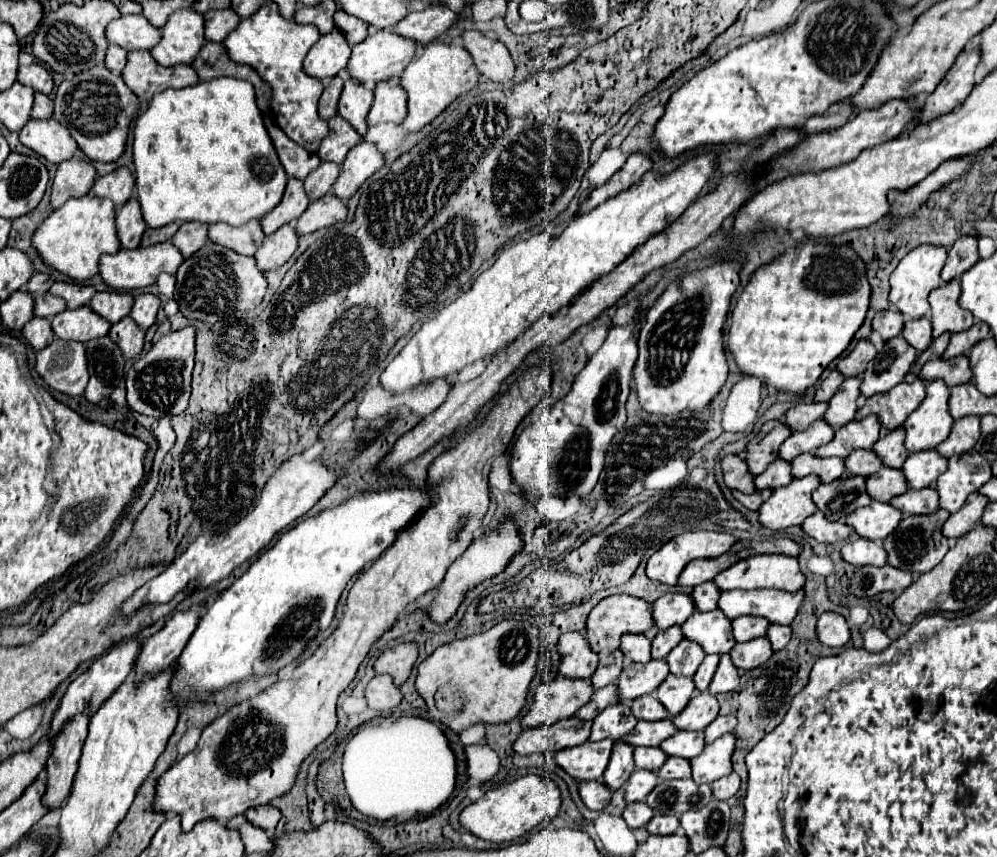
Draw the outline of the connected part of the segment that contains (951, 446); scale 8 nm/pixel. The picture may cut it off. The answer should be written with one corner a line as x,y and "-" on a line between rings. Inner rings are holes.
965,416
953,424
949,438
945,442
941,442
935,450
945,458
951,458
953,454
965,454
975,446
979,434
981,434
979,418
977,416

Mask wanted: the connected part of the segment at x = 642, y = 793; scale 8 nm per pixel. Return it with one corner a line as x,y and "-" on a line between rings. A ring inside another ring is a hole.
635,770
625,784
625,802
643,802
645,796
655,788
657,776
649,770

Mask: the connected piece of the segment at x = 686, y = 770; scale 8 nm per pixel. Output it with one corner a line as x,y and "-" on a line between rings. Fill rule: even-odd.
667,758
663,768
657,770
657,776
661,780
673,780
673,778
691,778
691,766
685,758

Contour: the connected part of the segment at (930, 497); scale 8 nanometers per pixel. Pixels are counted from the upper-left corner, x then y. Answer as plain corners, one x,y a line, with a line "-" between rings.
923,488
917,492
905,492
891,500
893,508
901,510
905,516
921,516
929,512
937,512
937,492
933,488

